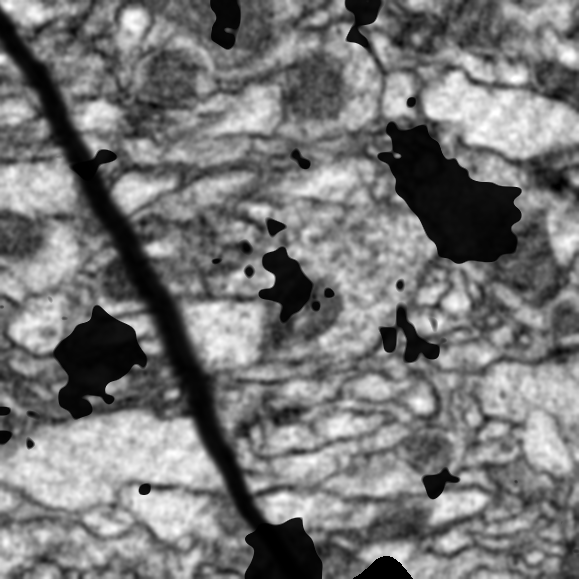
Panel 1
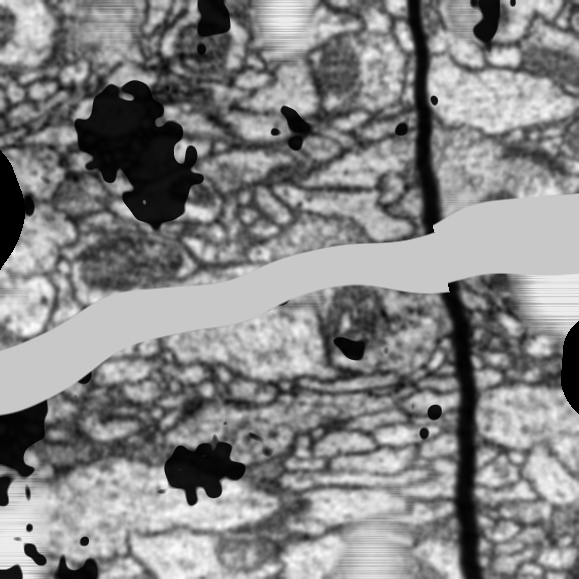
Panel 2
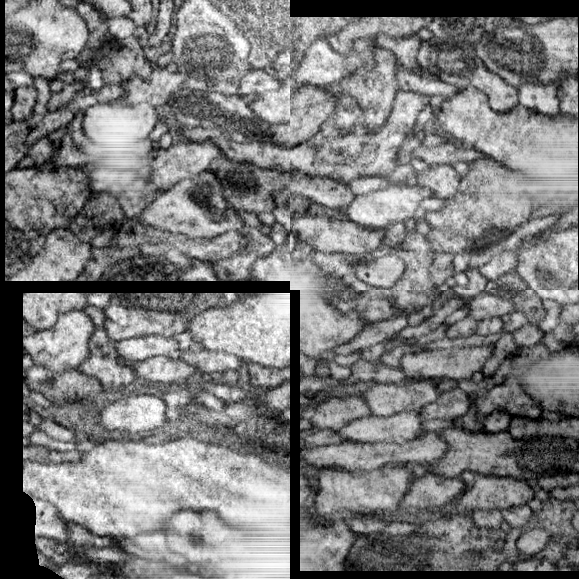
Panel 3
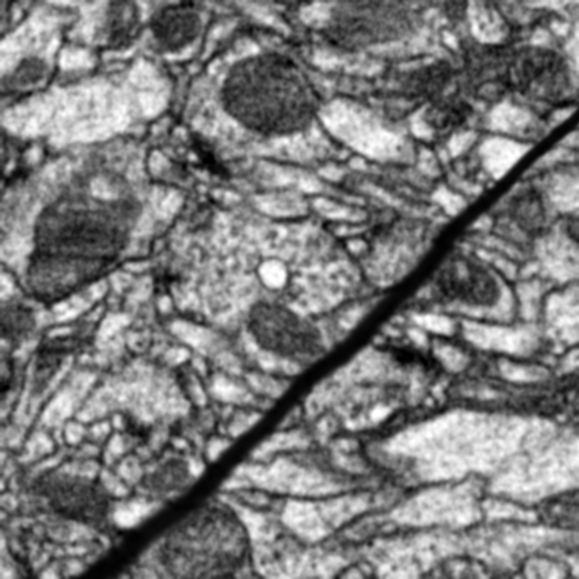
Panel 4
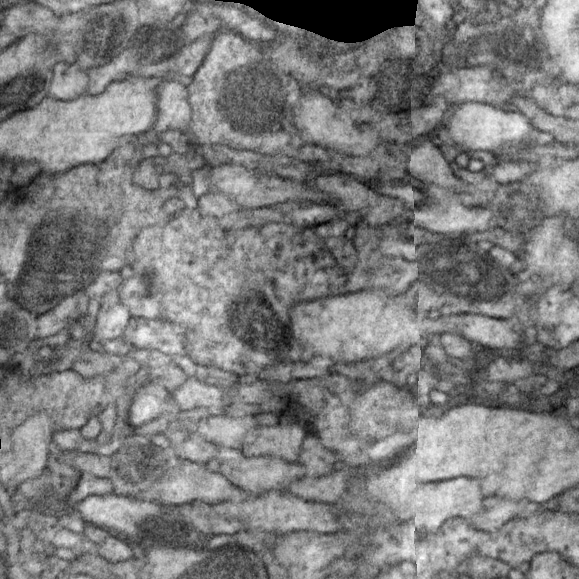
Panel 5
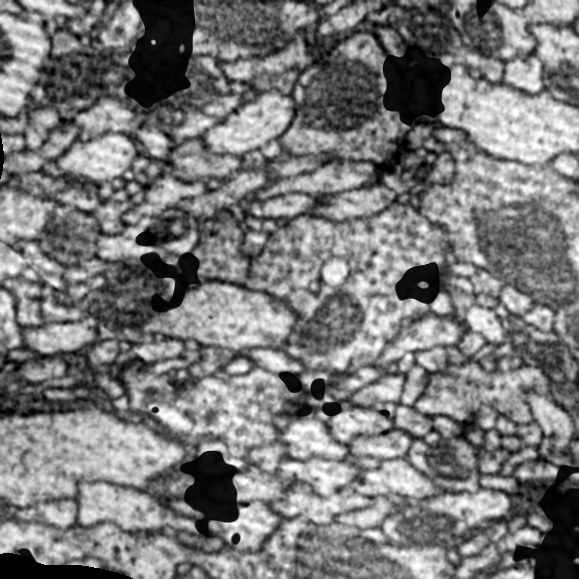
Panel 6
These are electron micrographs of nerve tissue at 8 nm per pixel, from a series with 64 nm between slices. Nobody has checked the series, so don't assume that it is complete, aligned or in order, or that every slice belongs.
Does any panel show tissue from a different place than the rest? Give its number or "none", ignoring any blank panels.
none

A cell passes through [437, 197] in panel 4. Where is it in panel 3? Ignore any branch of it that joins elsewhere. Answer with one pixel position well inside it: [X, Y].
[179, 161]

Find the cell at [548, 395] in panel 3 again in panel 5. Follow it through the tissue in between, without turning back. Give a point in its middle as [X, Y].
[1, 402]

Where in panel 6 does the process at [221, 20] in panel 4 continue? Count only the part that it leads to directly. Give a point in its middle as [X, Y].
[388, 38]

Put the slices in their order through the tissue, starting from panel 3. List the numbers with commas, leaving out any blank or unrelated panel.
3, 2, 1, 5, 6, 4

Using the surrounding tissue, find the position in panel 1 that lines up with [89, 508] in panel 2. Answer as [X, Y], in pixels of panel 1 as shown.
[90, 459]

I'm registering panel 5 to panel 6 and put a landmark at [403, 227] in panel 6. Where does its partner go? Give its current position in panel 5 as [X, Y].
[191, 232]

